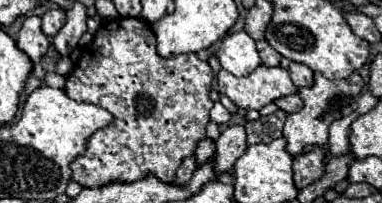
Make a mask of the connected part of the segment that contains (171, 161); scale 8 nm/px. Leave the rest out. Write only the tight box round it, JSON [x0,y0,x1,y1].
[65,17,215,187]

